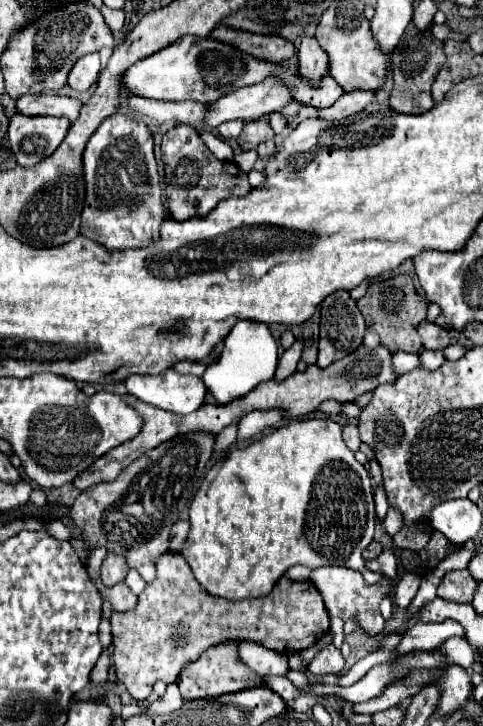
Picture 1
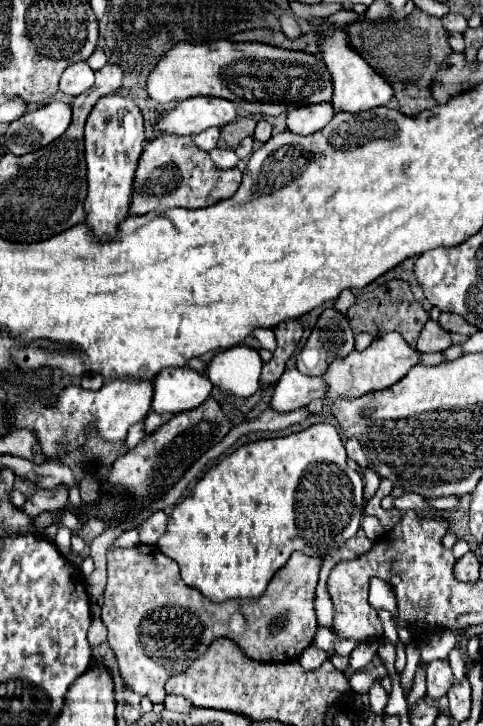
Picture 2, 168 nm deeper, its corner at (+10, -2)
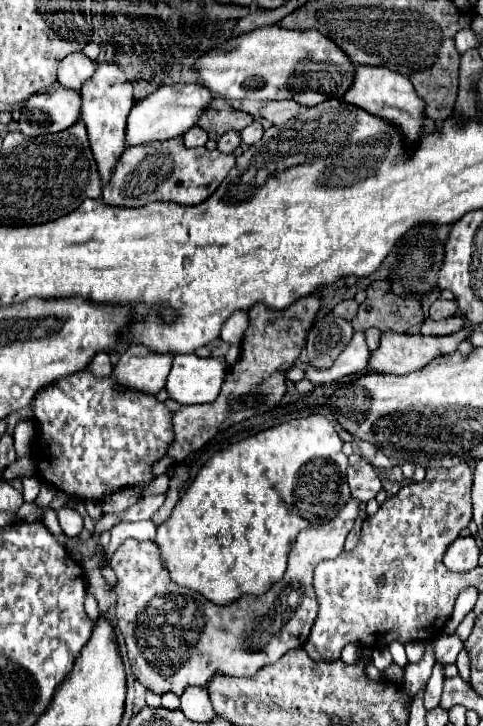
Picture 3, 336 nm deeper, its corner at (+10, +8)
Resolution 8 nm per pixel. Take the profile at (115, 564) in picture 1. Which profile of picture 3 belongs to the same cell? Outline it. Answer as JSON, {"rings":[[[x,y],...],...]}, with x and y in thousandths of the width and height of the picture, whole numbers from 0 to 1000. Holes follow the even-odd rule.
{"rings":[[[725,689],[679,722],[625,730],[617,736],[584,799],[576,799],[571,810],[559,810],[559,829],[547,821],[505,821],[468,837],[451,835],[431,854],[422,846],[422,821],[352,799],[348,785],[331,774],[327,752],[319,747],[265,741],[232,763],[228,780],[244,793],[244,804],[236,810],[244,818],[244,865],[261,882],[265,906],[282,937],[319,956],[356,953],[373,959],[385,945],[427,948],[435,934],[447,928],[522,931],[542,917],[580,909],[580,904],[588,904],[596,895],[625,893],[658,843],[646,788],[658,774],[671,769],[696,769],[712,758],[712,744],[741,713],[741,702],[745,691]]]}

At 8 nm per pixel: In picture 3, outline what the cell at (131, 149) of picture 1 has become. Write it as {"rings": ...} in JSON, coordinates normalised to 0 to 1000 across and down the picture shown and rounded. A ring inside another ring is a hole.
{"rings":[[[207,85],[195,96],[195,102],[170,116],[170,165],[182,176],[182,190],[186,190],[186,204],[195,209],[195,218],[203,223],[203,234],[211,242],[211,251],[219,251],[232,240],[232,231],[248,212],[261,204],[261,163],[277,146],[277,132],[273,132],[273,116],[257,105],[257,99],[232,88],[232,85]]]}

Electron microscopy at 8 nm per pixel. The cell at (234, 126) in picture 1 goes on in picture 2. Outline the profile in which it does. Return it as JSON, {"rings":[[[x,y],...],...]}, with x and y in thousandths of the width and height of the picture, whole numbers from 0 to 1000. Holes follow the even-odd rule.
{"rings":[[[431,176],[427,182],[414,182],[410,187],[402,187],[402,196],[406,196],[406,201],[410,201],[414,207],[435,209],[435,207],[447,204],[451,190],[455,190],[455,179],[451,179],[451,176]]]}

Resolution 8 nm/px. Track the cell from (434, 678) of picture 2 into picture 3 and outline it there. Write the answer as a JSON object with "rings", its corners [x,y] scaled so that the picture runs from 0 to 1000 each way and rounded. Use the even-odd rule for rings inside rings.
{"rings":[[[911,873],[907,879],[899,879],[899,901],[903,901],[903,909],[915,915],[944,912],[944,904],[952,901],[957,893],[961,893],[961,884],[948,873],[936,873],[932,879],[923,873]]]}

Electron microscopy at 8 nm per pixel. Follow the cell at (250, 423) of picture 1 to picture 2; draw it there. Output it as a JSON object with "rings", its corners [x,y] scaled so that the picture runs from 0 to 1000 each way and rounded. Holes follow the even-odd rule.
{"rings":[[[613,507],[592,510],[567,534],[559,562],[576,570],[592,570],[638,559],[650,548],[671,548],[671,526],[621,515]]]}

